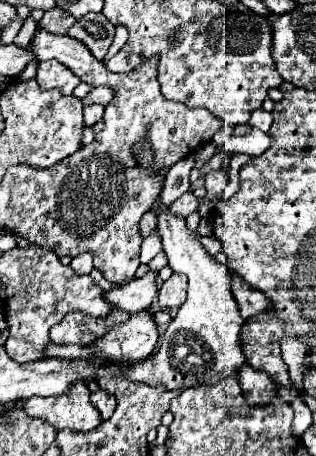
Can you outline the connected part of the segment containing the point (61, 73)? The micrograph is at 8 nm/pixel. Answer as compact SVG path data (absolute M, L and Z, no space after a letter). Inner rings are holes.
M40 61L36 81L40 83L42 89L54 89L56 87L64 95L72 95L72 91L80 83L80 79L74 73L70 73L70 69L66 69L58 61Z

